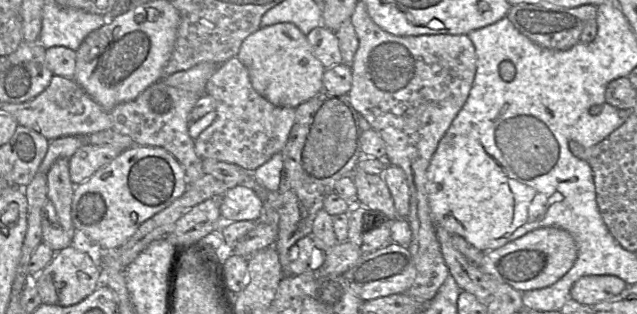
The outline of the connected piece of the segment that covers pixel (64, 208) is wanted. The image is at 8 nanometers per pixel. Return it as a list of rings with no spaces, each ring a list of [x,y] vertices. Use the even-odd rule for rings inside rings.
[[[57,159],[48,171],[47,197],[55,207],[60,225],[72,240],[75,227],[71,217],[71,205],[75,185],[70,179],[68,160]]]

